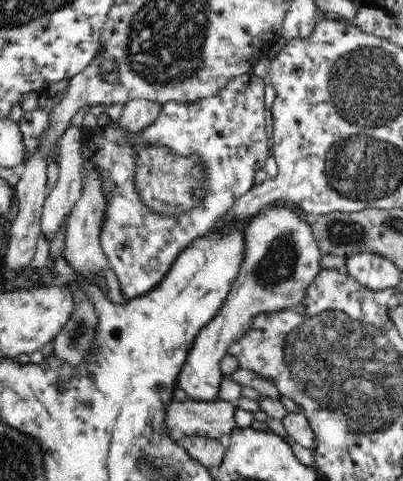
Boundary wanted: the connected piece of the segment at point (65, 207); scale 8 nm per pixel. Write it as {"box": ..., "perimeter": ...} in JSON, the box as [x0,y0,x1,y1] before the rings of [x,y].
{"box":[40,125,83,240],"perimeter":[[[68,125],[65,133],[60,137],[56,148],[59,156],[59,176],[53,189],[50,189],[49,195],[45,198],[42,216],[40,219],[40,228],[42,234],[49,240],[59,233],[59,227],[65,223],[65,217],[70,215],[75,207],[75,203],[82,193],[82,173],[83,173],[83,156],[81,155],[83,141],[81,141],[81,132],[79,126]]]}

